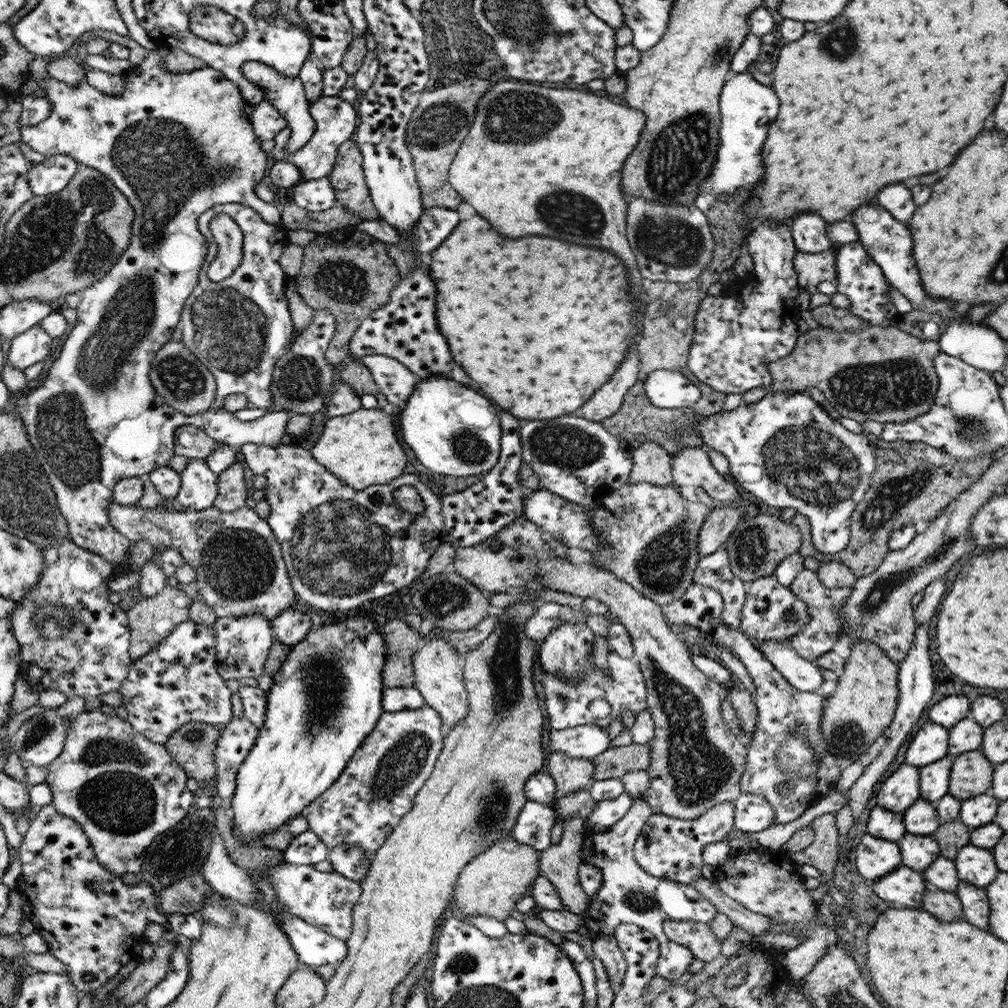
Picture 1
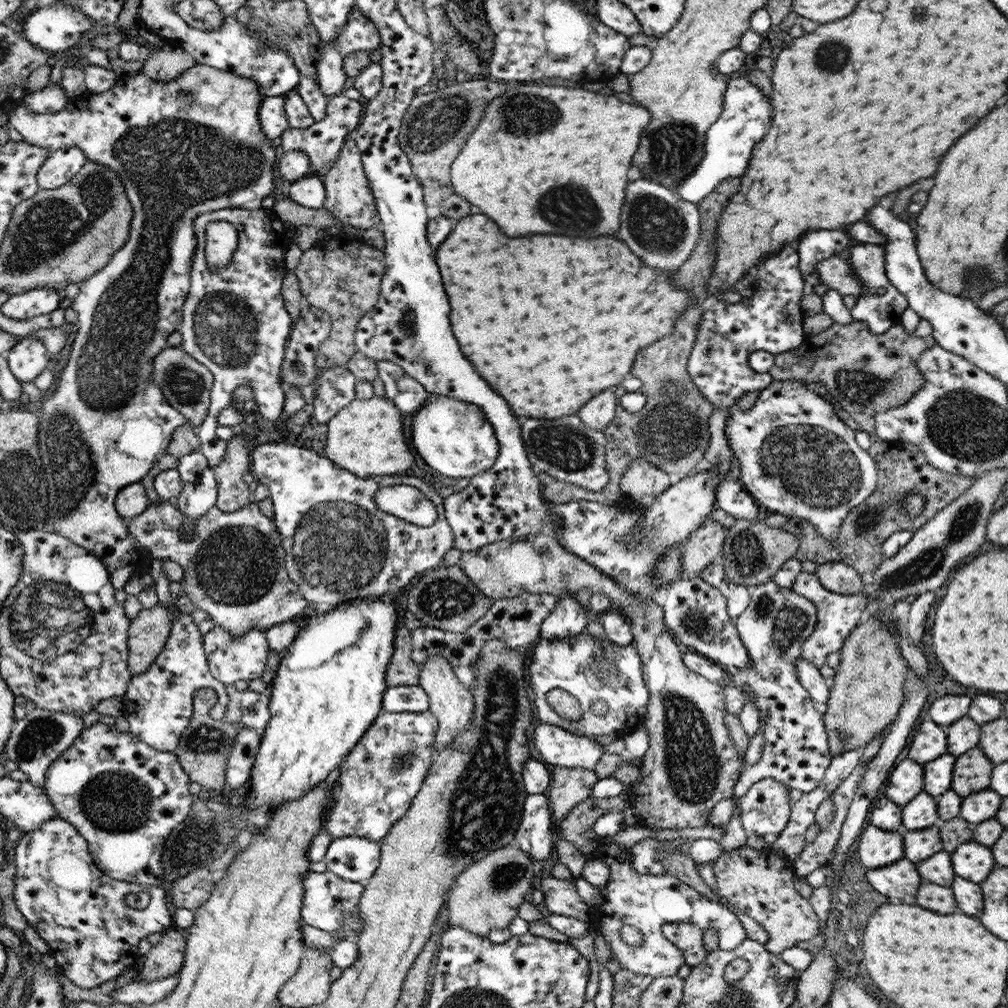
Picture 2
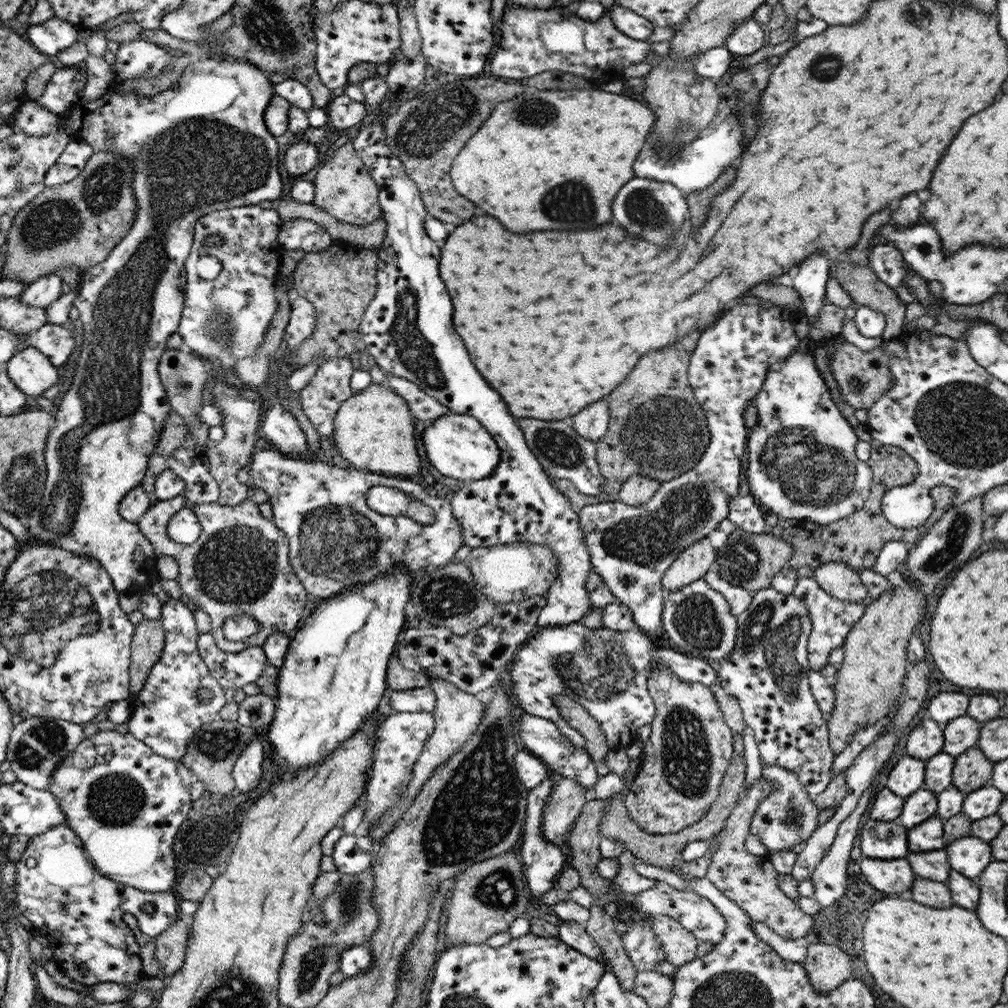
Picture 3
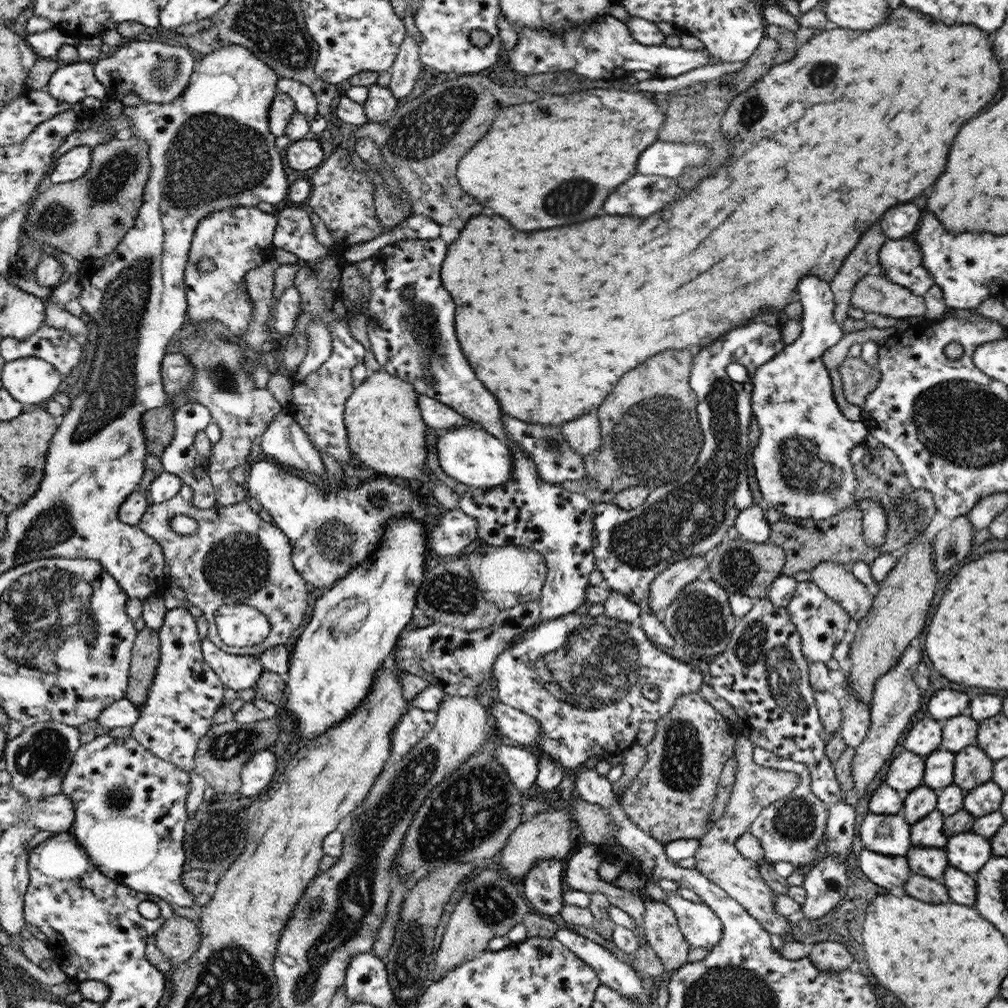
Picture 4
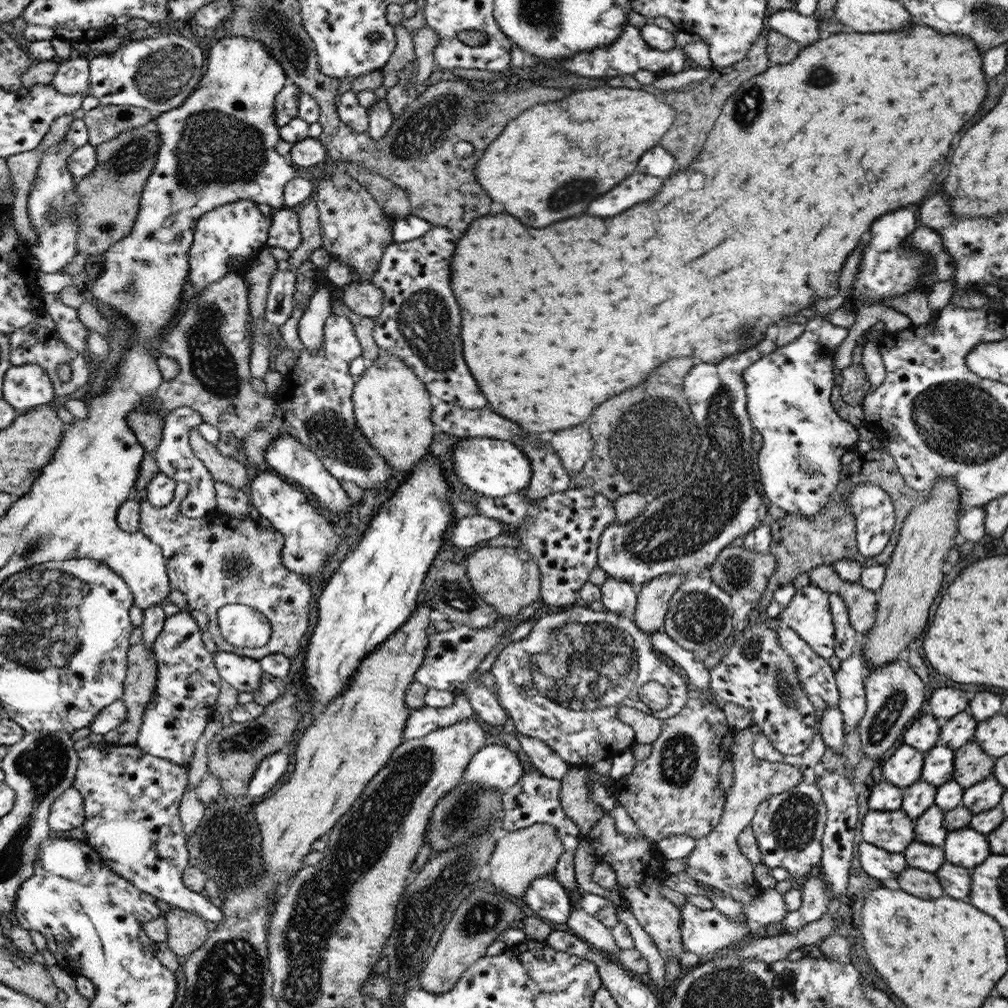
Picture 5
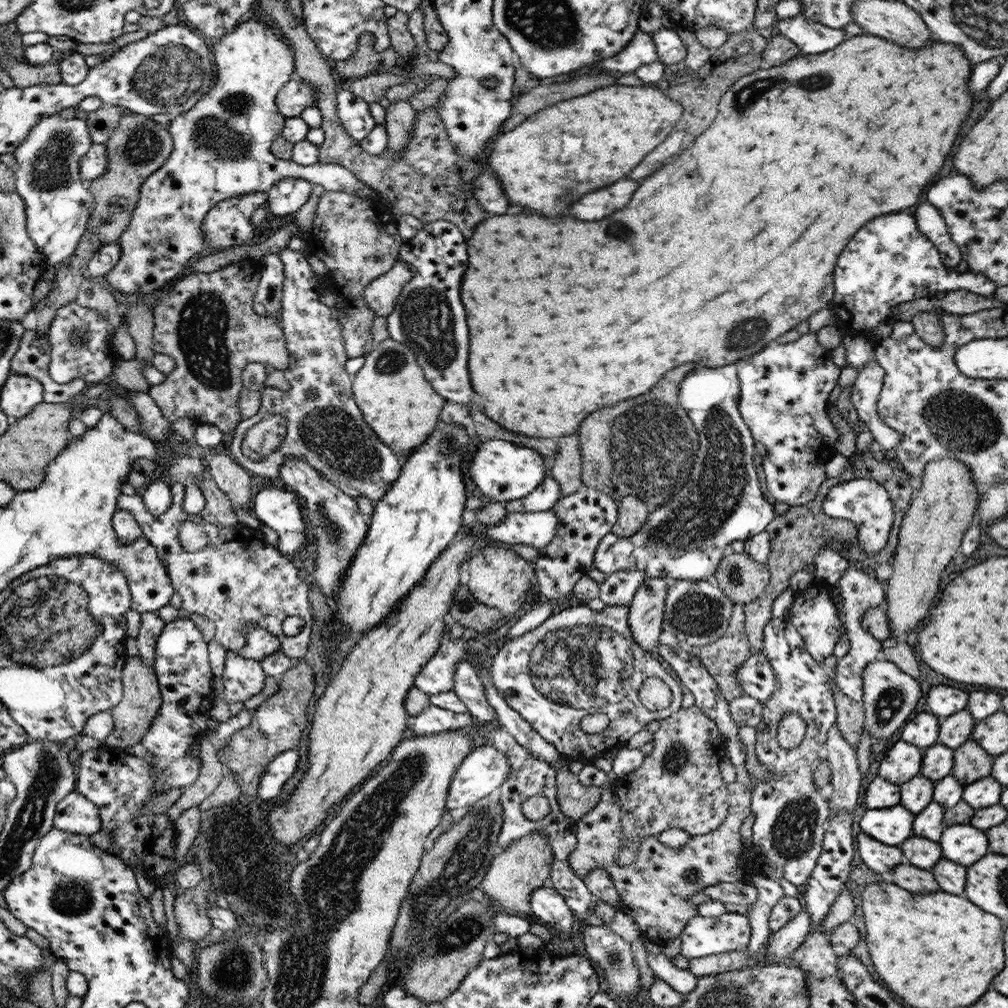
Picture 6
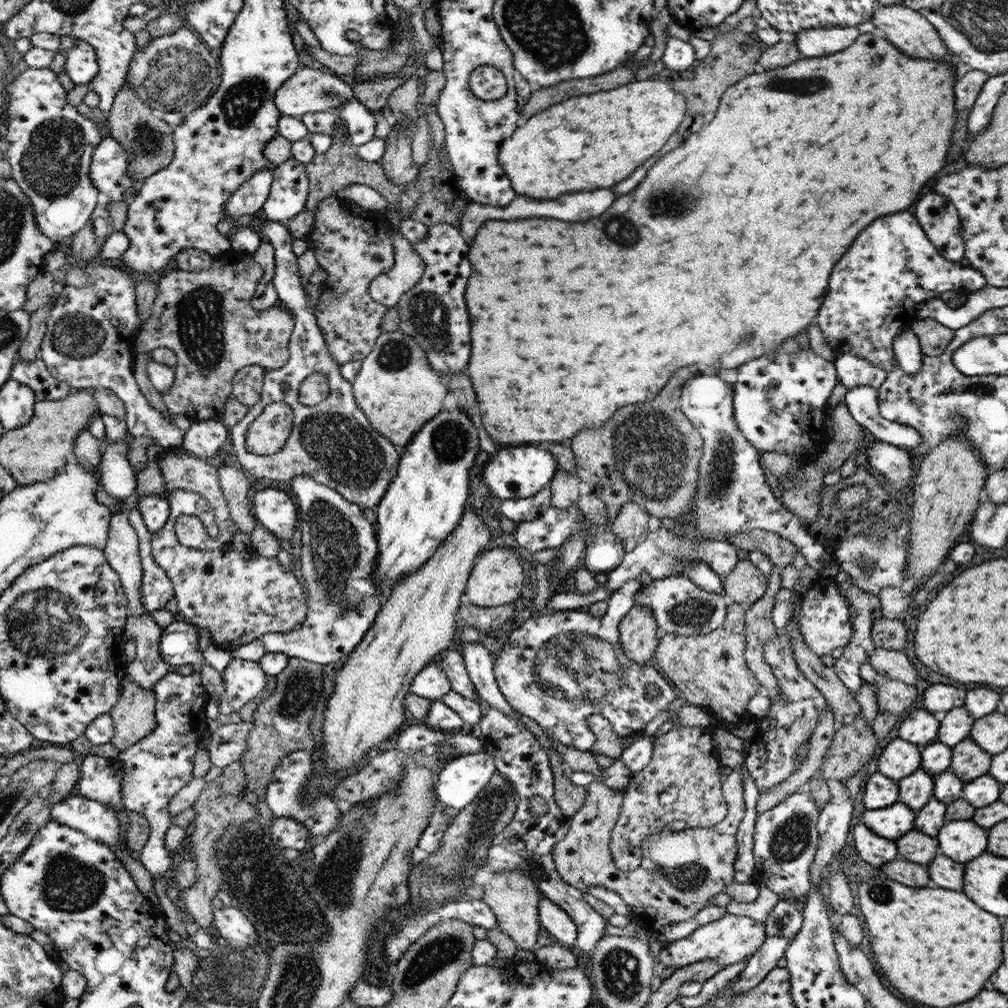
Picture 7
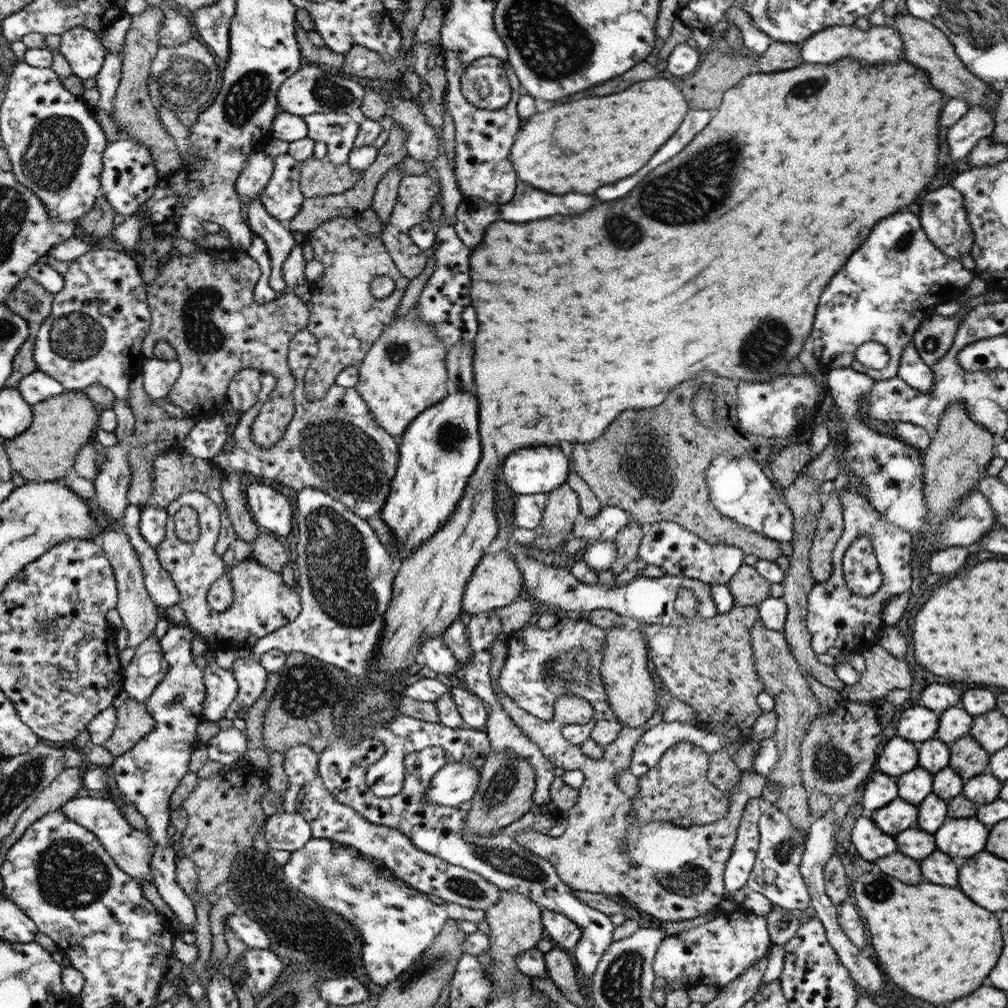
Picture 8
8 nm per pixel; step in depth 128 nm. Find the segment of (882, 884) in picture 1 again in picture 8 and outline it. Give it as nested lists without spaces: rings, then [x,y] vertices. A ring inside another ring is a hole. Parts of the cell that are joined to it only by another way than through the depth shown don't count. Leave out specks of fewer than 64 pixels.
[[[866,813],[856,821],[850,834],[858,854],[868,862],[896,852],[895,838],[882,832]]]

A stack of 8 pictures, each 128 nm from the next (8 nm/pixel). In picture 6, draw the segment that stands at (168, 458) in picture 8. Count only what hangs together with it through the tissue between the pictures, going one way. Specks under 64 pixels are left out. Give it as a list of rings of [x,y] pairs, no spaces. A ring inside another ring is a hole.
[[[207,475],[206,479],[200,483],[200,490],[206,498],[206,504],[200,511],[202,519],[208,523],[218,524],[220,528],[231,528],[240,525],[236,518],[236,513],[232,510],[233,504],[227,493],[222,492],[216,481]]]

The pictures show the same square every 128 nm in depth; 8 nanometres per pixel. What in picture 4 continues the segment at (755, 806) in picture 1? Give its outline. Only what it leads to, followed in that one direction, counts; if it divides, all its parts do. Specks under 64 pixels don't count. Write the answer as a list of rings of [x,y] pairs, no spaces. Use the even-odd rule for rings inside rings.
[[[754,747],[756,763],[772,770],[792,772],[800,778],[799,786],[788,796],[766,806],[754,819],[749,831],[761,843],[764,860],[770,863],[790,862],[794,867],[809,868],[822,856],[817,847],[825,838],[826,820],[829,817],[827,805],[811,792],[811,776],[804,763],[782,758],[762,747]]]

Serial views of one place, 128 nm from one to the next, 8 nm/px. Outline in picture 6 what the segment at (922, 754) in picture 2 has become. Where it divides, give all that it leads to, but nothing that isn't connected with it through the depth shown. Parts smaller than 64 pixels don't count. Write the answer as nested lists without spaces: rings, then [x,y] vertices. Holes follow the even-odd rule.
[[[924,710],[916,712],[901,728],[900,740],[925,750],[936,744],[939,737],[938,717]]]

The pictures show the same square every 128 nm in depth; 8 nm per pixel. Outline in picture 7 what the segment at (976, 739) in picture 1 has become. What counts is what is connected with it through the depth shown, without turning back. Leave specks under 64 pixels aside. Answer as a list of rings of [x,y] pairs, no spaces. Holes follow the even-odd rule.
[[[962,707],[952,708],[939,721],[937,741],[953,747],[970,736],[975,718]]]

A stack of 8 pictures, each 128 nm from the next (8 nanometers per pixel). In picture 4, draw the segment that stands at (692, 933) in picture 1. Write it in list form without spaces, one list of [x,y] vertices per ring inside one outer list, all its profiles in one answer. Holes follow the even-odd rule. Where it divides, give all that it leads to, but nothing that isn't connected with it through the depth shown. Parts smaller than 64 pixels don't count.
[[[646,899],[643,902],[644,933],[646,940],[662,960],[667,972],[688,962],[690,944],[686,942],[672,908],[662,901]]]

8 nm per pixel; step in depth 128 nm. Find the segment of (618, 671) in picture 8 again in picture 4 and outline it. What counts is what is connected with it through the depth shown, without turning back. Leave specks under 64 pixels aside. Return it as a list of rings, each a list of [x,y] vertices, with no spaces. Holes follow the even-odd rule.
[[[690,556],[654,578],[650,583],[650,612],[666,610],[687,584],[698,579],[707,564],[704,556]]]

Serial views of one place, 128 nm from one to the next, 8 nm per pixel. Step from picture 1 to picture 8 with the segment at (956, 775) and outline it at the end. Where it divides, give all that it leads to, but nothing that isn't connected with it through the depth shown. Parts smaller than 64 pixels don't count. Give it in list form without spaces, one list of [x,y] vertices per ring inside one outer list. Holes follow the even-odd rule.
[[[970,734],[960,737],[949,745],[950,767],[963,780],[988,771],[990,753],[984,750]]]

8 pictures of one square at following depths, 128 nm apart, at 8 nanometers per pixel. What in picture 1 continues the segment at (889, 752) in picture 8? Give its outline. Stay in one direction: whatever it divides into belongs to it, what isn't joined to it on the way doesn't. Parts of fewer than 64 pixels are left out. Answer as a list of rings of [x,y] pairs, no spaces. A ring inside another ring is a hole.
[[[903,763],[885,778],[876,796],[877,807],[903,813],[920,797],[920,770]]]

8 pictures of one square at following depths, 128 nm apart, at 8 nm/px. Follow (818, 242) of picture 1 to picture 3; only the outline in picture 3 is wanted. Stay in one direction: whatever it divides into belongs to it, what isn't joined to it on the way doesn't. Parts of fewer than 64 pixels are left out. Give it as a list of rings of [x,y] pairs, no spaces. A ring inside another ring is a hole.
[[[822,250],[806,258],[798,266],[797,275],[793,275],[791,289],[799,294],[809,324],[820,317],[822,304],[826,299],[826,282],[829,277],[828,258],[824,256]]]

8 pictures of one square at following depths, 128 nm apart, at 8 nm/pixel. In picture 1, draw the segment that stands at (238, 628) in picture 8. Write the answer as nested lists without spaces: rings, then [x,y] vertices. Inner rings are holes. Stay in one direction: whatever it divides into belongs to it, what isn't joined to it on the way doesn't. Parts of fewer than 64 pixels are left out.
[[[112,502],[110,506],[111,525],[116,531],[123,533],[132,542],[148,540],[153,548],[174,548],[182,554],[184,565],[196,568],[197,583],[188,588],[192,595],[197,595],[215,611],[217,618],[240,618],[260,614],[268,620],[287,608],[292,608],[300,600],[288,573],[286,561],[283,559],[282,545],[276,540],[270,521],[260,516],[256,508],[244,507],[234,512],[224,512],[214,506],[206,510],[188,511],[175,507],[166,511],[162,507],[145,509],[144,507],[128,506]]]

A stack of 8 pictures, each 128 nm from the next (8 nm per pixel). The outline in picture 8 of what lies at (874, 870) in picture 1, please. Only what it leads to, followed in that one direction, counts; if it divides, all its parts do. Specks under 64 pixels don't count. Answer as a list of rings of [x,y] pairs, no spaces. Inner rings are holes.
[[[898,797],[887,806],[868,813],[868,816],[882,832],[894,837],[899,832],[915,826],[918,814],[916,805],[909,804]]]

